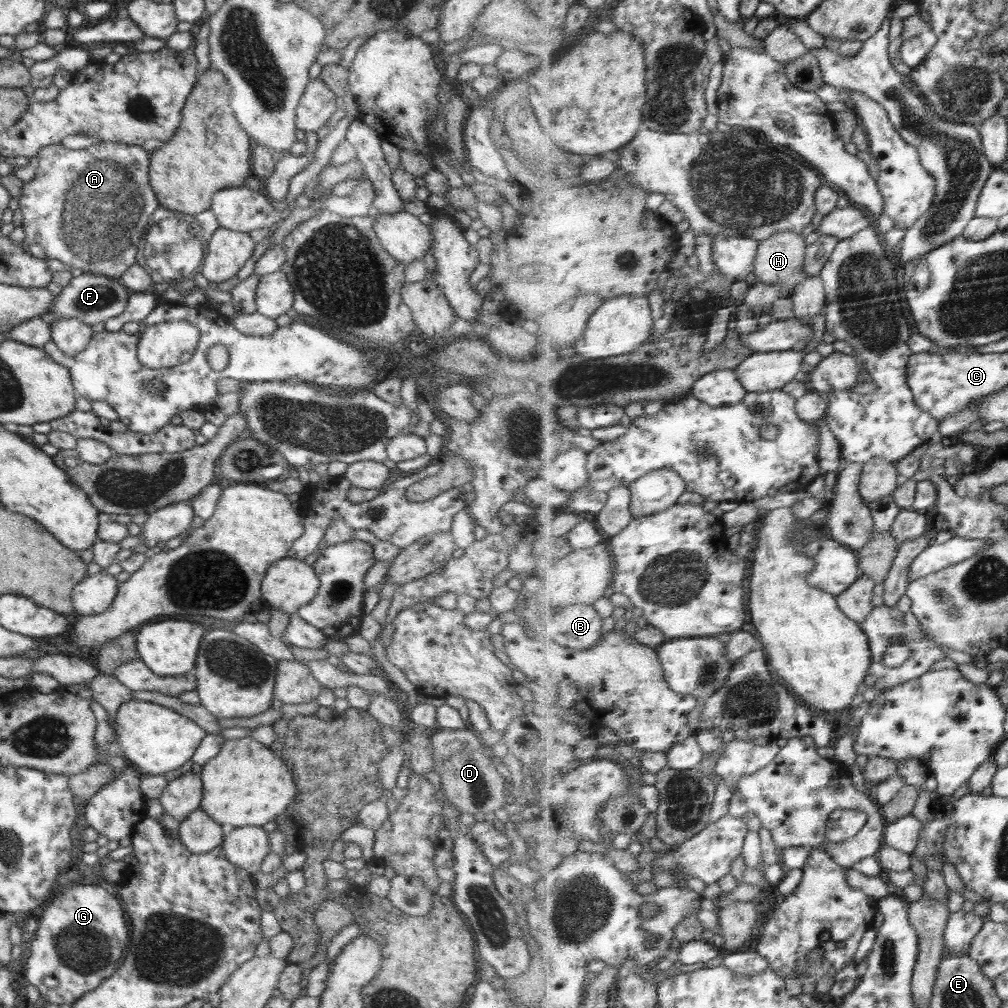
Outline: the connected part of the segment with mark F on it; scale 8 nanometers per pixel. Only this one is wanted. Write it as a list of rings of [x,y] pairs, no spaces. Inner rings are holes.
[[[83,273],[77,278],[74,276],[60,294],[55,296],[51,308],[43,316],[40,316],[40,319],[51,326],[54,321],[60,319],[77,318],[85,325],[92,327],[98,322],[106,322],[106,320],[122,314],[126,308],[129,293],[129,288],[126,288],[118,280]]]

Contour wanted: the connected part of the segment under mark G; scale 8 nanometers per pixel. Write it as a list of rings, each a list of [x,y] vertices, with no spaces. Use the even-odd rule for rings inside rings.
[[[68,884],[68,888],[64,888],[62,892],[54,894],[50,906],[44,910],[44,913],[39,918],[39,927],[35,932],[35,936],[31,939],[32,944],[30,944],[30,958],[26,962],[26,982],[29,982],[31,986],[34,986],[38,990],[43,1001],[52,1002],[52,1004],[74,1004],[76,1000],[79,1000],[84,994],[95,990],[104,979],[110,977],[114,971],[116,971],[116,966],[119,966],[122,960],[127,946],[129,945],[129,935],[128,935],[128,924],[124,920],[124,910],[120,907],[120,901],[116,899],[112,893],[108,893],[106,889],[94,884]]]

